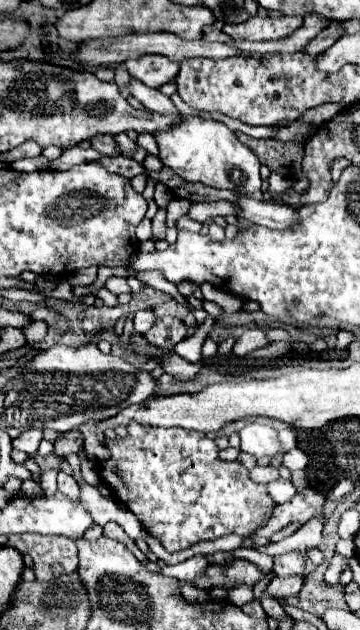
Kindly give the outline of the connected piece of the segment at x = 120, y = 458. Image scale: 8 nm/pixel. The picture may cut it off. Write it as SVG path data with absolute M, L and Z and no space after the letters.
M135 422L129 424L127 432L129 438L125 440L121 438L117 442L107 440L111 458L101 464L99 476L111 488L113 496L139 518L145 530L161 540L167 552L179 552L197 542L217 540L227 534L251 536L255 530L265 526L267 520L271 518L275 502L269 498L267 486L251 482L247 468L239 460L233 462L219 460L217 444L205 434L183 428L147 430Z

